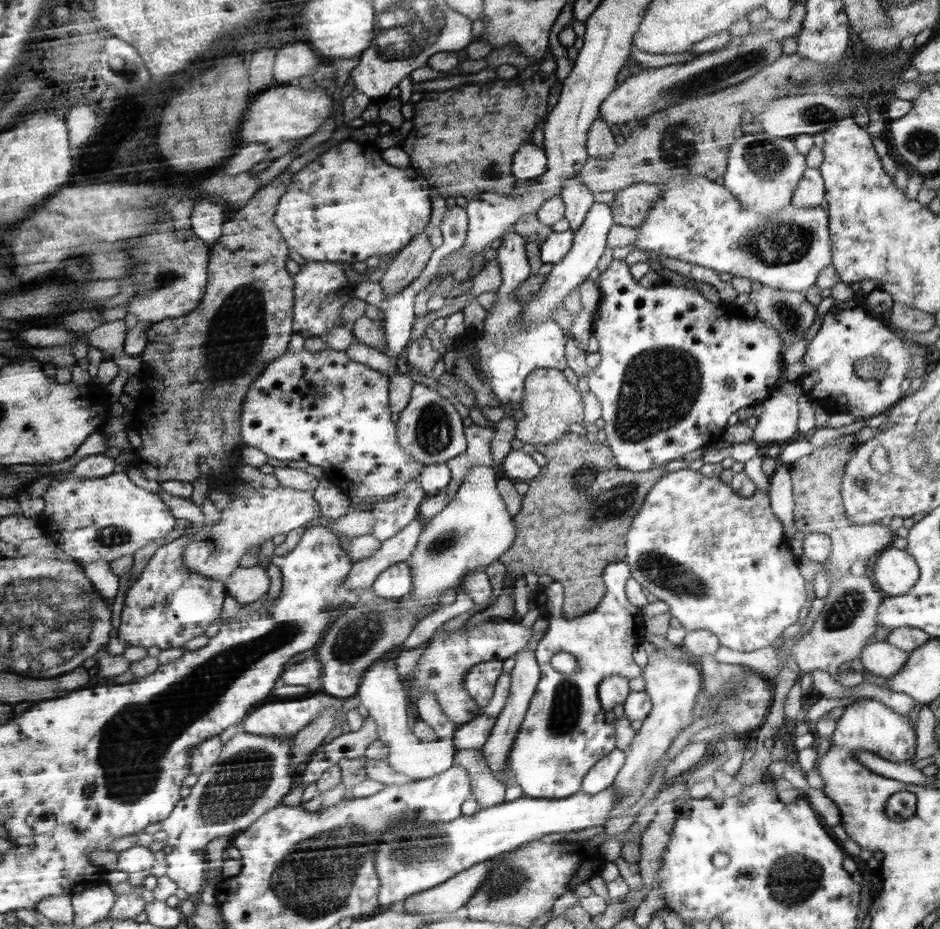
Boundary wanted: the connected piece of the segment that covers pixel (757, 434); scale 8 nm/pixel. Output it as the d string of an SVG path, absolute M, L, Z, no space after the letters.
M776 390L766 398L758 423L753 428L753 440L756 444L785 444L796 432L798 404L794 395Z

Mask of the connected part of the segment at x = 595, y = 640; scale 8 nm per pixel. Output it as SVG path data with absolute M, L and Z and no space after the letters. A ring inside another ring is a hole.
M625 560L606 566L603 581L607 592L601 603L575 619L563 615L562 583L552 581L533 595L532 601L541 612L540 616L548 621L546 632L534 650L542 678L507 760L508 776L514 785L521 788L525 797L564 799L577 795L588 771L616 749L614 726L606 726L601 698L596 696L596 690L598 684L612 676L628 680L640 677L640 666L632 660L632 652L640 638L645 638L646 628L640 618L640 610L628 600L624 590L631 577L630 567ZM560 652L568 652L576 658L577 669L574 672L560 673L550 665L550 660Z

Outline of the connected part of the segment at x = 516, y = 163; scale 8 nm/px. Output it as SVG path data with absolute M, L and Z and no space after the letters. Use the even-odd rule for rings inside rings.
M534 141L521 144L513 156L513 175L517 180L540 182L540 176L548 170L548 154Z

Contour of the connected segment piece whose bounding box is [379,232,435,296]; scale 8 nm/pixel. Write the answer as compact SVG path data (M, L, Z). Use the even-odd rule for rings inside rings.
M421 233L394 257L379 283L388 296L402 292L422 274L429 260L433 260L434 246L428 234Z

